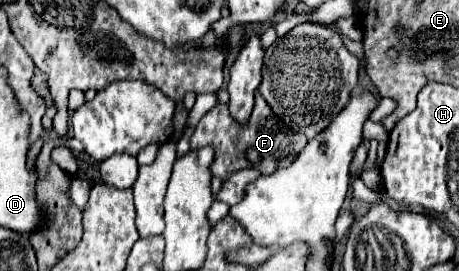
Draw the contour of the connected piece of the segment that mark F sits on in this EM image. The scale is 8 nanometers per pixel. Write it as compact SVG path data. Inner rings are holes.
M256 93L256 105L252 111L250 121L242 127L236 125L236 121L228 113L228 105L216 105L210 109L198 123L194 135L190 137L190 147L198 149L204 145L214 145L216 155L214 163L210 167L212 175L226 181L232 173L246 169L246 167L256 167L260 175L272 175L278 167L288 167L300 151L306 147L308 139L306 135L294 131L292 127L284 125L268 107L268 103L262 99L260 93Z

